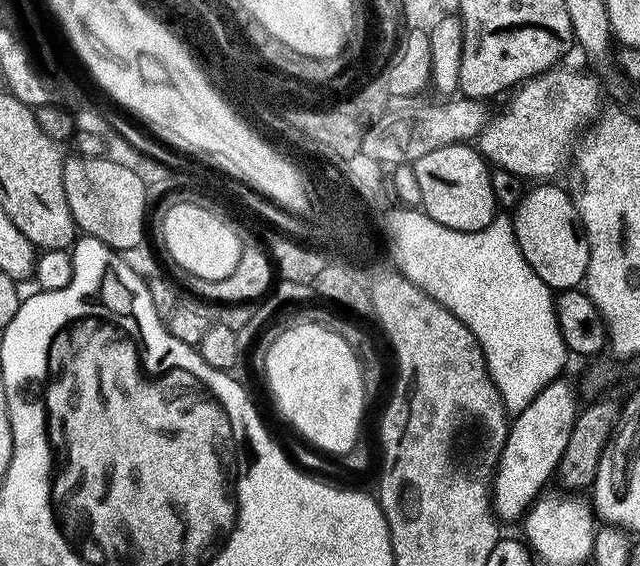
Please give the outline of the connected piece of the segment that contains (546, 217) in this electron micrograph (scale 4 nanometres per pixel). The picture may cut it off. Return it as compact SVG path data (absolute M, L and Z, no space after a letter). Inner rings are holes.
M535 184L515 206L513 221L521 256L545 280L552 291L574 290L586 279L589 268L589 244L577 208L562 185Z

